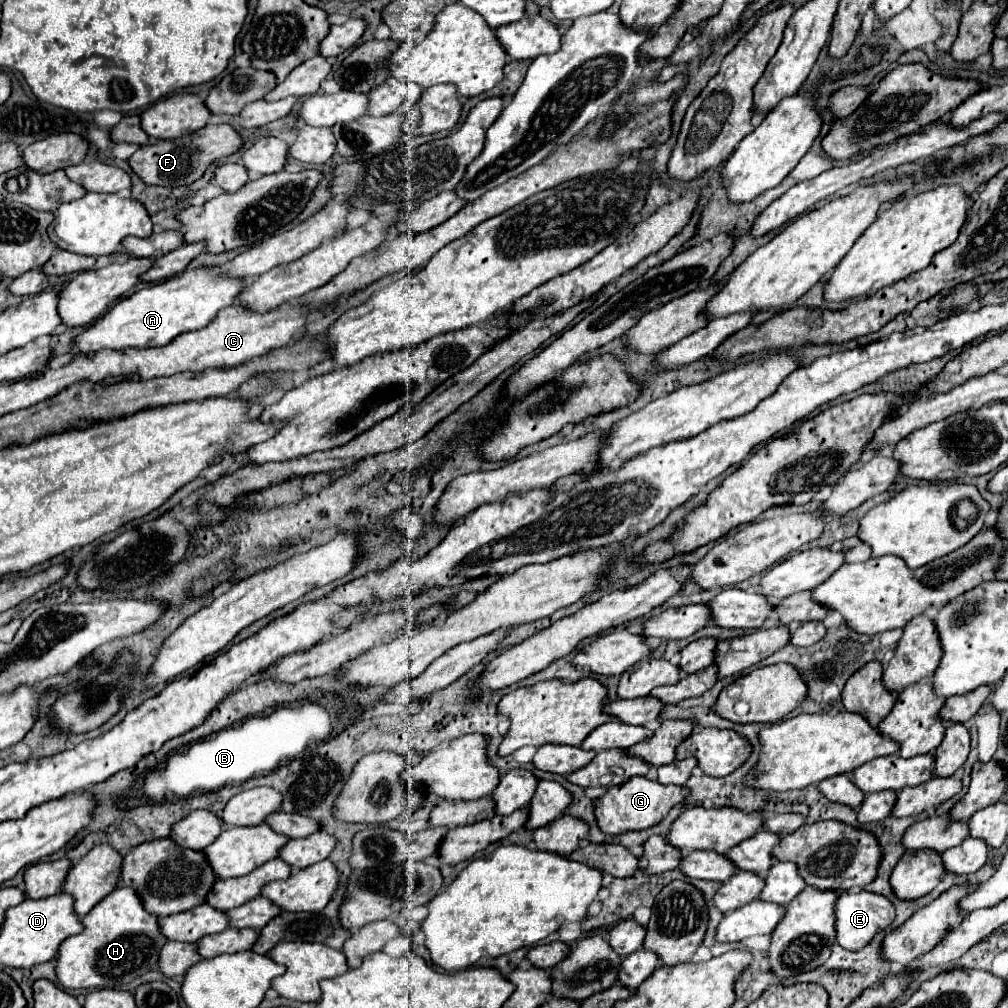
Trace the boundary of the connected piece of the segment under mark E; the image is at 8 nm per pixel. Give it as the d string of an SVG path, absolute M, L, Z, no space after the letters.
M866 890L844 892L836 904L836 942L846 950L862 950L878 932L884 932L894 922L894 918L896 908L886 896Z

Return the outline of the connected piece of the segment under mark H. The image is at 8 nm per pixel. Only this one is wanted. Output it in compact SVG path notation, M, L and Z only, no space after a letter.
M116 888L102 902L98 902L90 914L82 918L86 928L78 936L70 936L70 940L62 942L56 958L56 974L58 984L62 988L122 988L134 980L134 976L142 976L148 970L156 968L160 950L168 942L168 938L160 930L160 922L156 914L144 910L142 900L132 888Z

